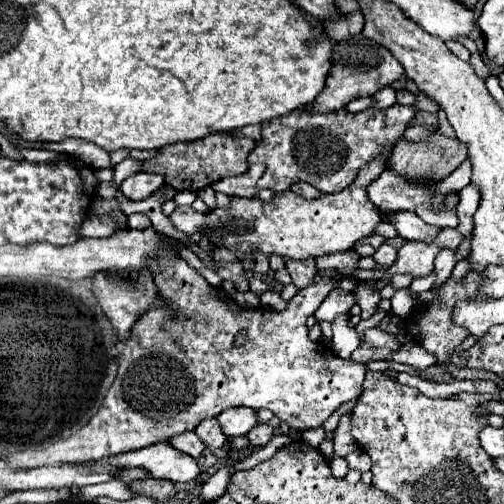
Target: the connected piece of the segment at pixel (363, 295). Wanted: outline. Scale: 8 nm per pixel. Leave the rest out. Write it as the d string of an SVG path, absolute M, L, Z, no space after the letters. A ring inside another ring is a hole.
M357 284L355 286L355 294L357 294L357 304L361 306L361 318L371 318L377 312L379 306L379 292L373 290L373 286L365 286L365 284Z

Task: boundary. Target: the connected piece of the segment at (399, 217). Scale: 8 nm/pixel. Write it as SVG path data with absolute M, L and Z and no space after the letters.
M379 210L381 218L391 222L397 230L397 234L401 238L409 238L409 240L421 240L421 242L431 242L437 234L439 228L437 226L429 226L425 224L419 216L411 214L409 210L403 210L399 214L383 214L383 210Z

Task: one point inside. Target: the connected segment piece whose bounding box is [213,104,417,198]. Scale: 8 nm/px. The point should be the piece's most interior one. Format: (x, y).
(325, 150)

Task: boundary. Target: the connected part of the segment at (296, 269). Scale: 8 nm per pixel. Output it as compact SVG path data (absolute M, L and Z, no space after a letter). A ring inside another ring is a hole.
M287 260L287 272L293 278L293 286L297 290L303 290L307 286L313 284L315 276L317 276L317 268L315 268L315 260L303 260L303 262L295 262L295 260Z

